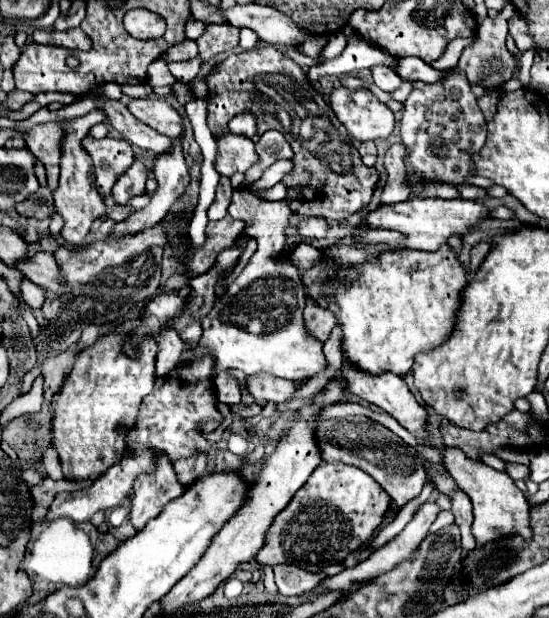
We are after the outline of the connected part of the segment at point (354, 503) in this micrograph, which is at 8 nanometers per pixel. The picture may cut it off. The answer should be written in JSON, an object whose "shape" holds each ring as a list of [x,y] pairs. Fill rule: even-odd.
{"shape":[[[321,462],[319,468],[287,504],[287,508],[275,518],[273,526],[267,532],[265,546],[255,558],[263,566],[297,564],[309,572],[317,572],[329,564],[341,564],[353,550],[353,546],[357,548],[373,536],[389,504],[389,494],[363,470],[345,464]]]}

